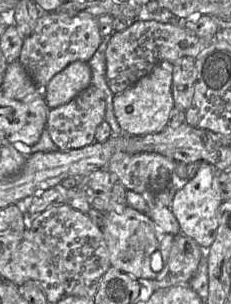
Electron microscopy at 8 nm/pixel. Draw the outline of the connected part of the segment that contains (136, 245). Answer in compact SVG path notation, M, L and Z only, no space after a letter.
M129 205L122 210L102 212L103 224L100 228L109 253L110 266L137 280L157 280L168 263L173 236L161 230L142 212Z

